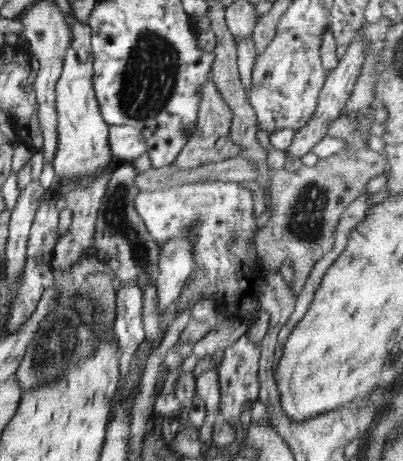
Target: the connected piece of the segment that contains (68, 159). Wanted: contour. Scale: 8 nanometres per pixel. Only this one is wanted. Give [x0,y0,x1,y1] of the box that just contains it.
[53,19,112,182]

